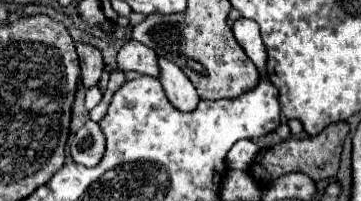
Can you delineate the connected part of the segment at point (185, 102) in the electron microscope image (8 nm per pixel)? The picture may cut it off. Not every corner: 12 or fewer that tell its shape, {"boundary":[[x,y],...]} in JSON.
{"boundary":[[158,57],[168,101],[192,111],[200,97],[182,69]]}

